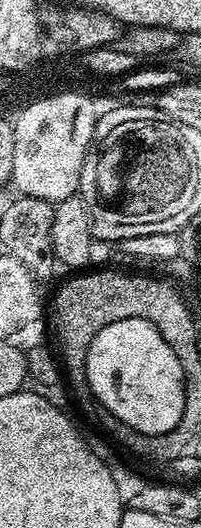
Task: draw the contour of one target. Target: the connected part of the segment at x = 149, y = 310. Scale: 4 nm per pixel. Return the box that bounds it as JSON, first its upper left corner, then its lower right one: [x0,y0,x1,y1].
[53,270,180,414]

